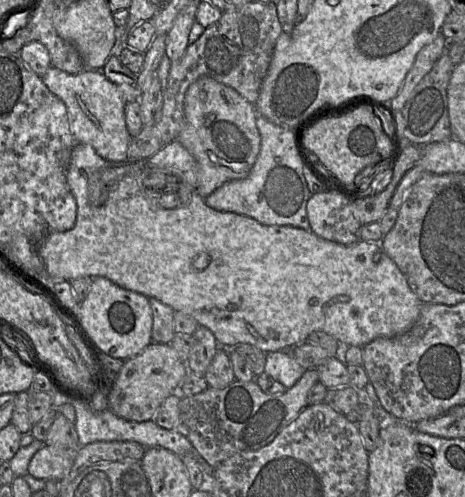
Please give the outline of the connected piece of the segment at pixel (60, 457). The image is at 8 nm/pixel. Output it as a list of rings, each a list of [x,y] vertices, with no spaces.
[[[43,445],[31,458],[28,473],[37,479],[61,481],[73,465],[78,449]]]

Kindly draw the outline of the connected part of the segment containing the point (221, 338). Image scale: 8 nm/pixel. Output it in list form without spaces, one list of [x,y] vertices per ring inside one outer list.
[[[76,143],[75,146],[72,149],[70,160],[68,163],[68,167],[66,170],[66,181],[67,185],[72,193],[72,195],[75,198],[76,202],[76,221],[74,226],[65,232],[54,232],[49,235],[47,235],[43,241],[40,244],[39,247],[39,255],[40,258],[44,264],[44,267],[46,269],[46,272],[48,274],[49,280],[48,281],[59,281],[59,280],[67,280],[71,281],[73,279],[81,278],[81,277],[105,277],[115,283],[116,285],[131,290],[140,294],[145,295],[148,298],[156,298],[157,300],[161,301],[162,303],[170,306],[174,311],[181,311],[185,313],[186,315],[191,316],[196,320],[198,325],[207,327],[211,330],[211,332],[214,334],[216,340],[218,342],[221,342],[225,344],[228,347],[235,347],[237,344],[240,343],[247,343],[250,345],[253,345],[254,347],[258,348],[259,350],[268,353],[268,352],[276,352],[281,350],[289,350],[290,348],[299,345],[305,341],[307,341],[308,336],[314,332],[314,331],[324,331],[332,336],[334,336],[337,340],[339,340],[342,344],[346,344],[348,346],[358,346],[358,347],[364,347],[366,344],[370,343],[376,338],[379,337],[394,337],[400,334],[403,334],[407,332],[417,321],[422,302],[418,298],[418,296],[412,291],[410,288],[407,279],[403,275],[403,273],[400,271],[398,266],[395,264],[395,262],[384,252],[384,250],[381,247],[381,241],[364,241],[364,240],[358,240],[356,243],[351,245],[341,245],[335,242],[331,242],[328,240],[325,240],[323,238],[318,237],[315,235],[312,231],[305,231],[300,228],[295,228],[292,226],[269,226],[269,225],[263,225],[253,218],[250,218],[248,216],[242,216],[236,213],[232,212],[220,212],[217,210],[214,210],[207,206],[205,203],[205,198],[201,197],[196,190],[194,189],[191,192],[191,199],[187,206],[177,206],[177,204],[171,204],[176,205],[176,207],[170,207],[170,203],[167,203],[167,201],[164,198],[159,198],[155,192],[160,190],[149,190],[147,186],[145,185],[145,179],[148,178],[148,172],[162,172],[161,170],[157,169],[156,167],[151,167],[147,160],[137,160],[137,161],[123,161],[123,162],[110,162],[103,158],[101,158],[94,149],[87,145],[82,143]]]

